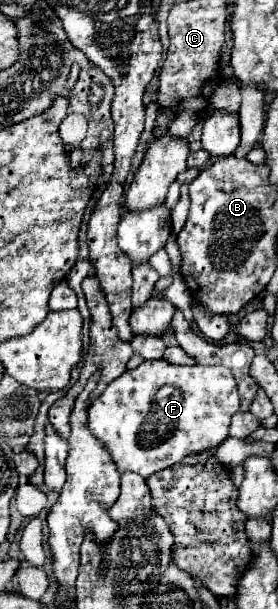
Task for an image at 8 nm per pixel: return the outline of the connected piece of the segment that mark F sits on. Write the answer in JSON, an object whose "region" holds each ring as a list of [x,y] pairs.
{"region":[[[144,360],[138,368],[126,370],[110,382],[88,408],[88,426],[112,454],[118,472],[136,472],[144,478],[174,466],[188,454],[218,446],[228,438],[228,422],[240,408],[238,386],[224,366],[174,366],[166,360]]]}

